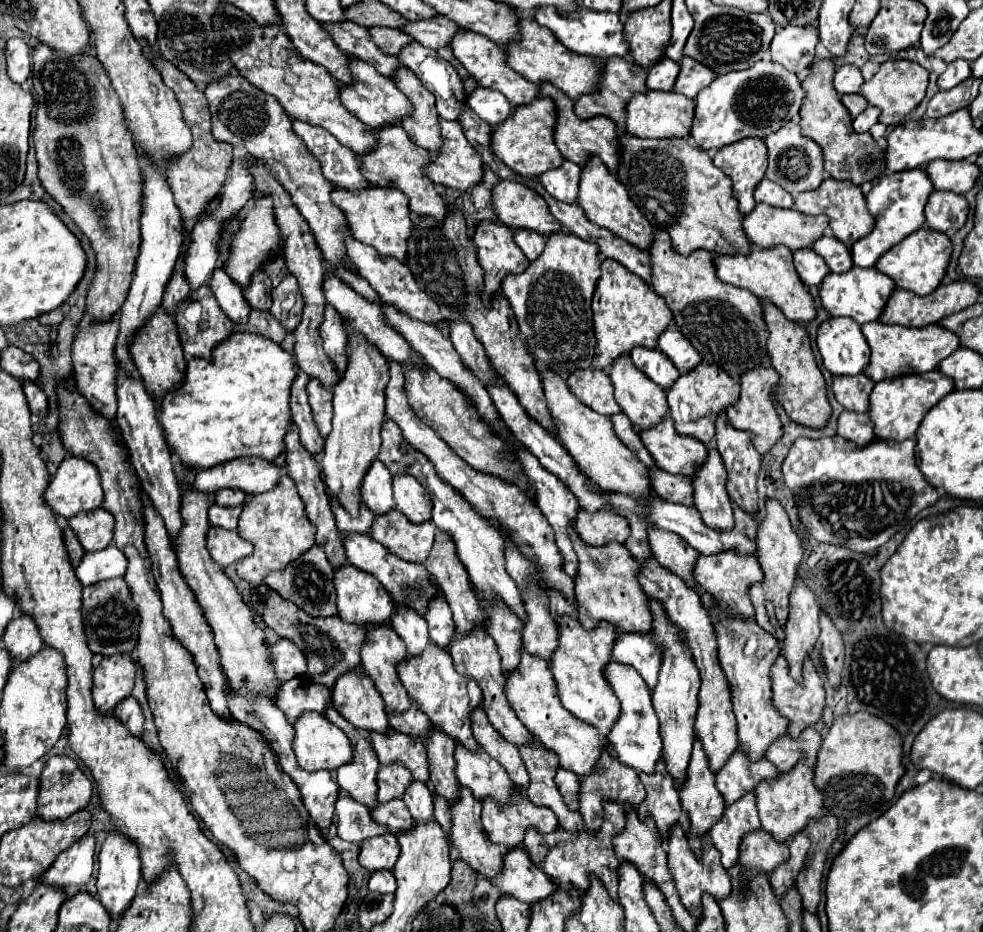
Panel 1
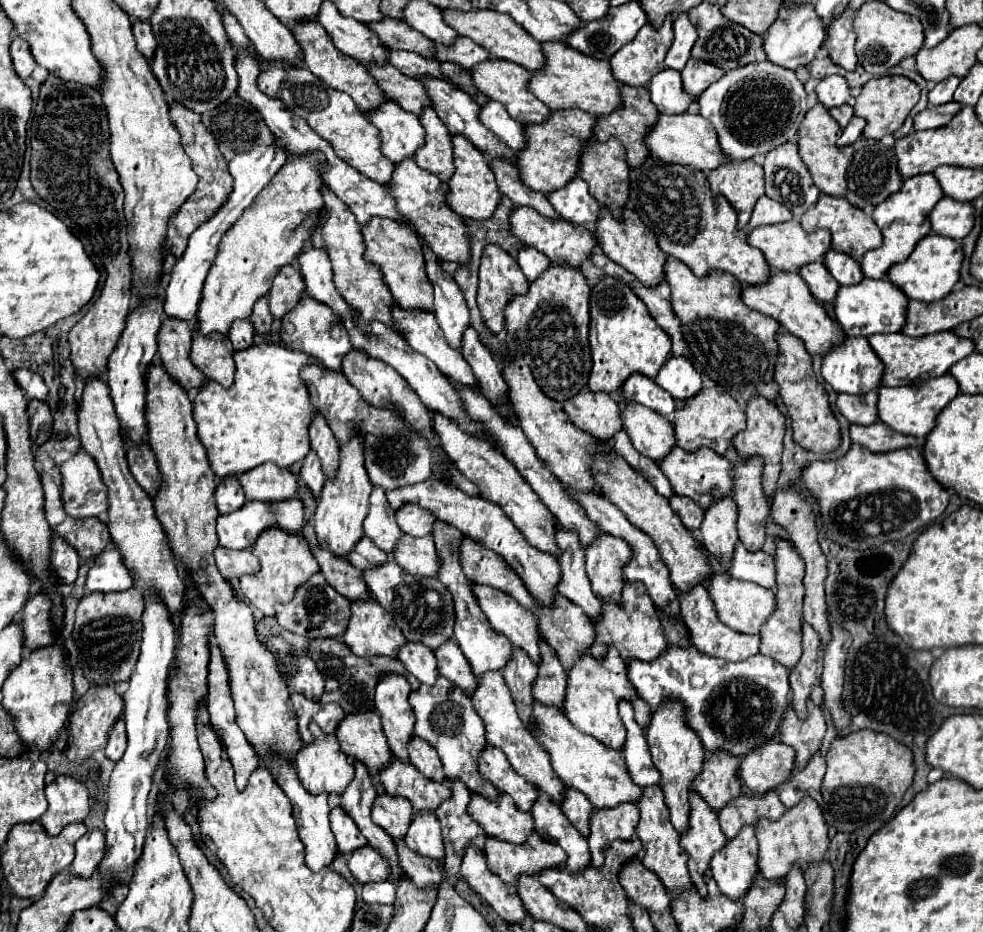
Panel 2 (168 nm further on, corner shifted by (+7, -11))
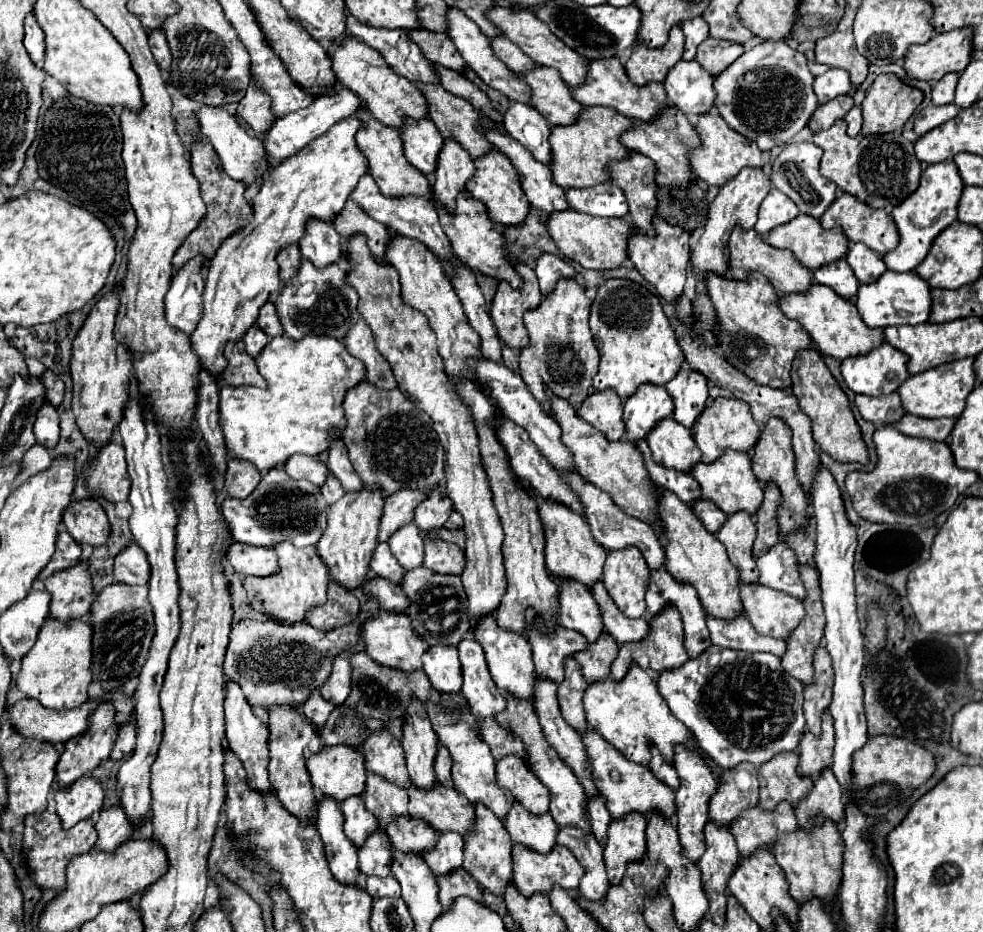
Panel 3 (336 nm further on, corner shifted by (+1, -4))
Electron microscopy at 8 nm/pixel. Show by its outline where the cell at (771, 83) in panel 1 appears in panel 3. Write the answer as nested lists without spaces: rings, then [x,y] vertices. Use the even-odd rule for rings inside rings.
[[[761,42],[755,48],[747,50],[743,56],[737,58],[735,64],[725,68],[715,78],[715,92],[715,106],[719,108],[719,114],[727,120],[729,128],[757,142],[761,150],[773,150],[775,146],[789,142],[801,128],[807,126],[807,120],[817,108],[817,96],[813,92],[813,74],[807,68],[807,58],[805,54],[789,48],[787,42]]]

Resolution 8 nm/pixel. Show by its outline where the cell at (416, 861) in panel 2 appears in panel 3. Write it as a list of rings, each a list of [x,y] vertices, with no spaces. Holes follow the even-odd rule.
[[[463,868],[459,872],[451,872],[443,878],[437,878],[437,884],[439,884],[439,902],[441,902],[443,910],[449,910],[449,906],[459,896],[469,896],[475,902],[481,902],[481,898],[483,898],[483,888]]]

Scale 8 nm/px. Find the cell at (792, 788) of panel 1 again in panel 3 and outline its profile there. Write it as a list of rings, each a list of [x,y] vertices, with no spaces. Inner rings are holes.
[[[823,822],[813,832],[797,830],[791,834],[783,834],[779,842],[773,846],[773,856],[777,864],[785,870],[785,878],[789,884],[791,898],[801,906],[811,898],[821,902],[835,902],[841,882],[841,868],[843,868],[843,838],[833,822]],[[831,892],[831,900],[829,900]]]

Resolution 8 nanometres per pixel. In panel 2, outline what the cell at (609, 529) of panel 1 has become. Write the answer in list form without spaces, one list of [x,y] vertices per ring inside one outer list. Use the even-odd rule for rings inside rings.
[[[601,533],[585,545],[585,569],[593,593],[601,601],[619,601],[623,585],[623,567],[631,557],[629,543],[621,537]]]

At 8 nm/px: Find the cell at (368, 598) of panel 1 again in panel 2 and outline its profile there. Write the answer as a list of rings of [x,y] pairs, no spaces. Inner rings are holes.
[[[367,599],[351,603],[351,617],[343,641],[359,657],[395,657],[399,645],[405,643],[405,637],[397,629],[393,617],[389,617],[375,599]]]

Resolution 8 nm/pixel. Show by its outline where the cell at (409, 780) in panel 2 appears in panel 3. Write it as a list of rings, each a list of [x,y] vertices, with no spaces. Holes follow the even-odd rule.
[[[409,786],[411,816],[427,822],[437,832],[457,832],[461,836],[475,830],[475,808],[455,788],[435,786],[433,790],[419,790]]]

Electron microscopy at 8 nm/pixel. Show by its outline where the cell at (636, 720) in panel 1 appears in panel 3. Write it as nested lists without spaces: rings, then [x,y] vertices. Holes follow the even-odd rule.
[[[653,748],[653,758],[651,758],[649,768],[651,768],[651,772],[653,772],[661,782],[665,782],[669,788],[673,788],[673,790],[679,788],[681,782],[679,782],[677,770],[675,770],[671,764],[667,764],[667,762],[663,760],[663,756],[659,754],[657,748]]]

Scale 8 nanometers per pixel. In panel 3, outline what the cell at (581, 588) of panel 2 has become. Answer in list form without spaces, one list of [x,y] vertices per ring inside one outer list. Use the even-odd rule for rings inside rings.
[[[597,582],[593,588],[591,588],[595,600],[599,602],[601,606],[601,614],[603,614],[603,620],[605,620],[605,628],[607,632],[619,642],[619,644],[627,644],[627,642],[641,642],[647,638],[649,634],[649,618],[637,618],[637,620],[631,620],[623,614],[619,614],[619,610],[615,610],[615,604],[611,602],[603,582]]]

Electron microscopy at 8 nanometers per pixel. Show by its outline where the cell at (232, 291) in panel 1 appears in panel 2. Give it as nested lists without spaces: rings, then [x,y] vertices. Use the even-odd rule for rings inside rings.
[[[237,319],[233,321],[231,329],[229,329],[229,339],[233,343],[233,347],[239,351],[239,349],[245,349],[253,343],[253,337],[255,337],[255,329],[251,325],[249,319]]]

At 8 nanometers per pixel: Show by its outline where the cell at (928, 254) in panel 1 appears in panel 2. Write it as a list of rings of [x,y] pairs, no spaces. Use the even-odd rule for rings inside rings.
[[[929,233],[927,237],[923,237],[913,253],[901,261],[895,263],[889,273],[887,279],[897,285],[909,299],[917,299],[917,301],[937,301],[943,299],[951,287],[957,283],[959,279],[959,269],[961,269],[961,259],[963,259],[963,249],[957,241]],[[919,297],[935,297],[935,299],[919,299]]]

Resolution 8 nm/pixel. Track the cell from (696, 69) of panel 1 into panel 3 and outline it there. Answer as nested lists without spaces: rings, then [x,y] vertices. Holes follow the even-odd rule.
[[[707,38],[705,42],[699,44],[695,60],[703,68],[707,68],[707,72],[717,76],[727,66],[731,66],[743,52],[745,52],[745,48],[741,44],[727,42],[727,40],[717,40],[717,38]]]

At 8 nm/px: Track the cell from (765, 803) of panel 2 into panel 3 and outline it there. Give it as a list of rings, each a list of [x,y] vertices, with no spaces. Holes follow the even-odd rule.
[[[781,802],[775,812],[767,812],[761,808],[747,810],[747,814],[743,814],[743,818],[739,818],[735,826],[731,826],[731,834],[735,836],[743,858],[749,858],[761,846],[767,848],[775,846],[781,834],[795,830],[797,830],[797,818],[789,802]]]

